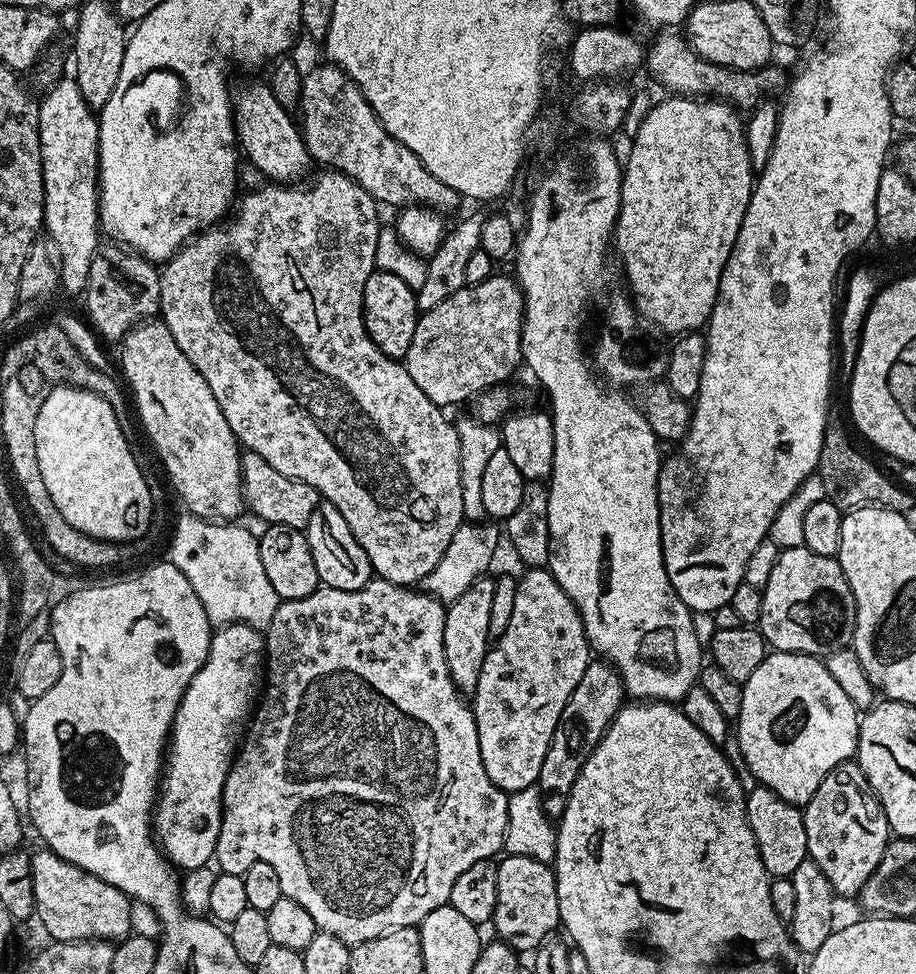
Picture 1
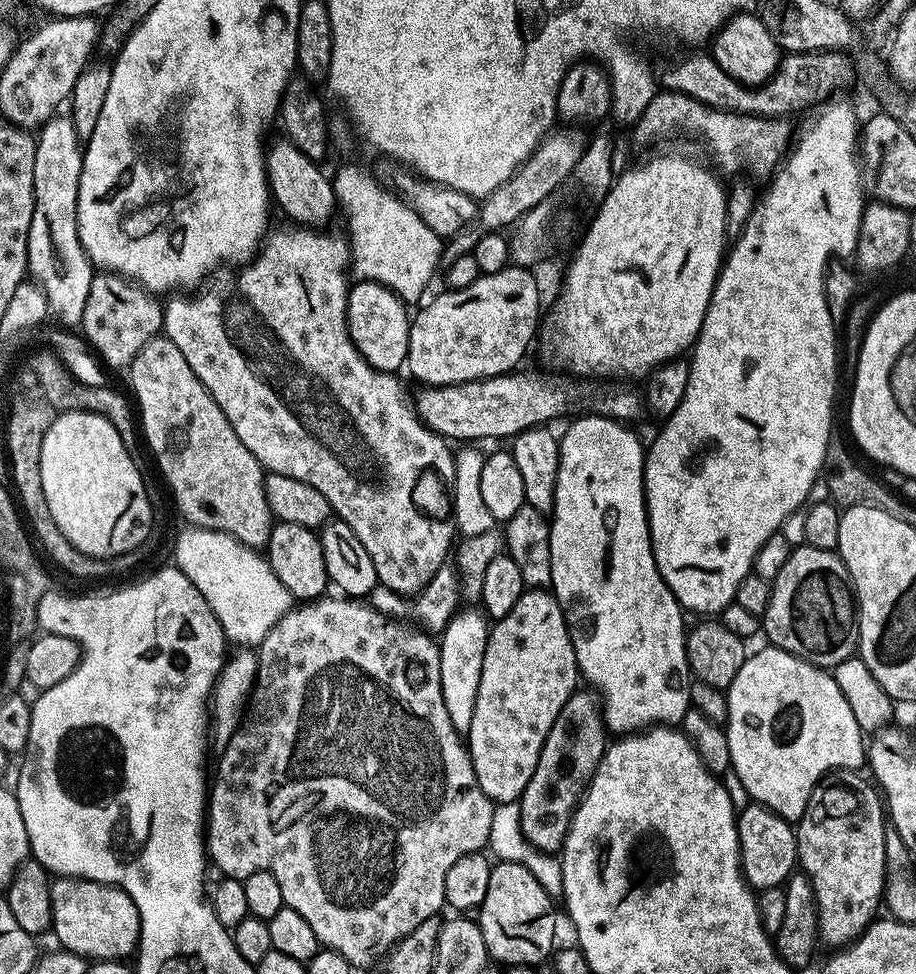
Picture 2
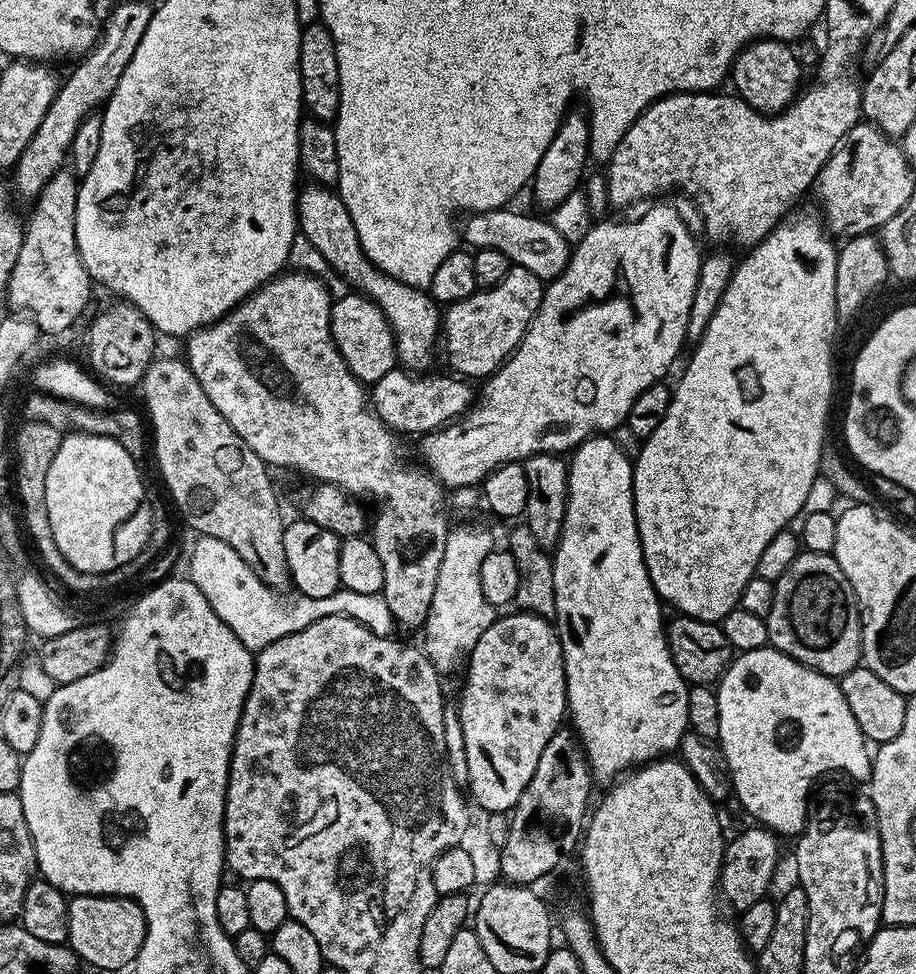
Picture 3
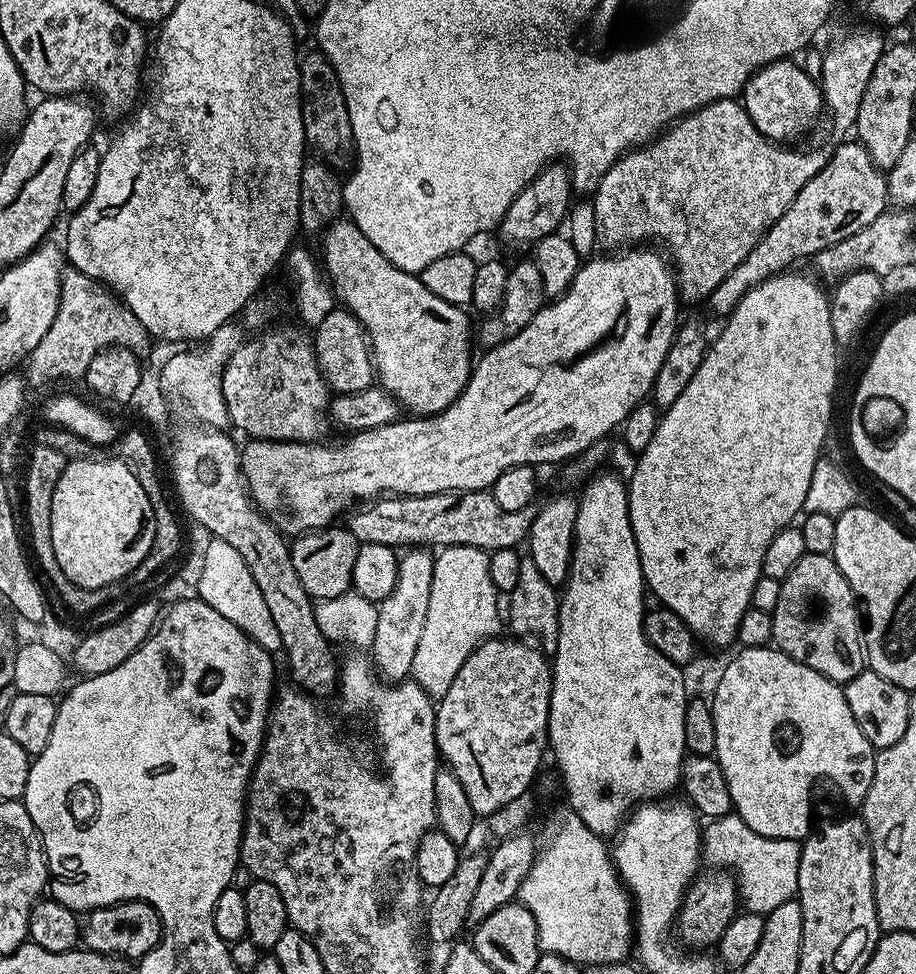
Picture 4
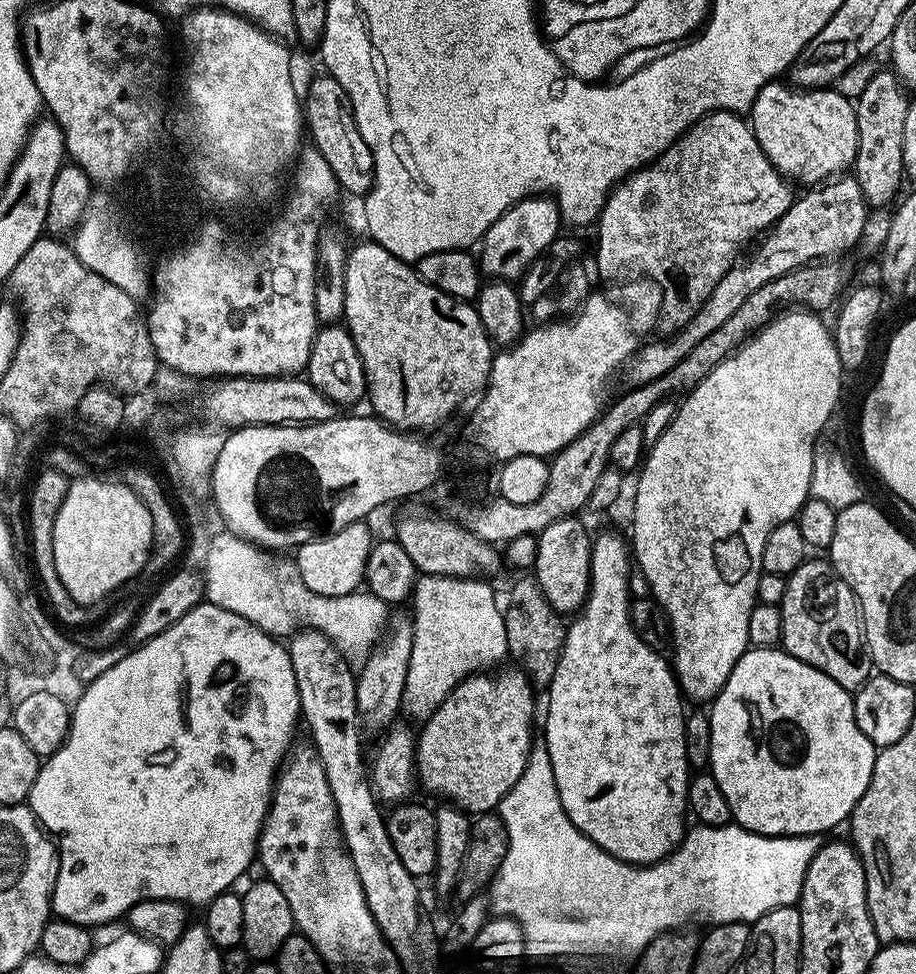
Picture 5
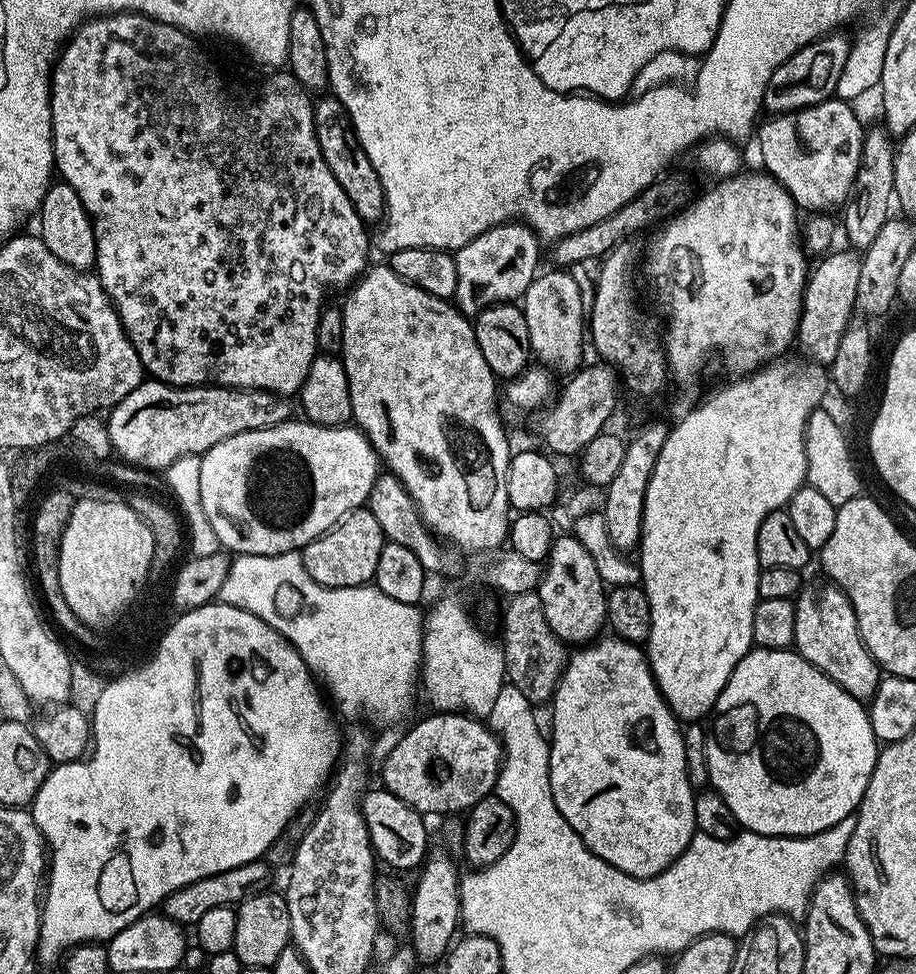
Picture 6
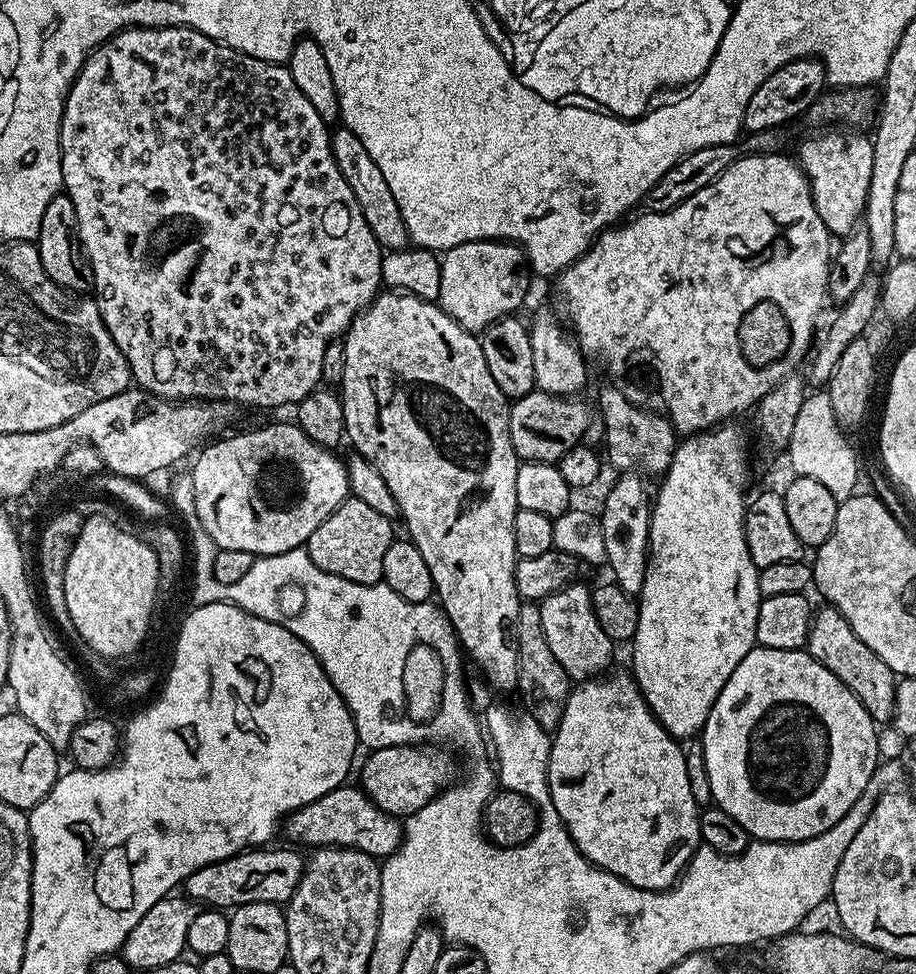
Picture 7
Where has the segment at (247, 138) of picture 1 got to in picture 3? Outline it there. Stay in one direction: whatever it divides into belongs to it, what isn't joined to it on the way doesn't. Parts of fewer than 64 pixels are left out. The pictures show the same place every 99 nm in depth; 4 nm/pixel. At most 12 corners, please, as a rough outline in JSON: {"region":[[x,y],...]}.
{"region":[[328,186],[296,202],[312,248],[373,300],[399,363],[424,370],[442,332],[427,291],[375,268]]}

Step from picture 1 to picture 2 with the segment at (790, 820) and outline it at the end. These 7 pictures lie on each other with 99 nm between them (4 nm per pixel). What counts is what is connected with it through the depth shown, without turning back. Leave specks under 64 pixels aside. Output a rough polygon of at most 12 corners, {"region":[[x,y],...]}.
{"region":[[755,802],[739,809],[740,866],[753,890],[798,868],[796,829]]}

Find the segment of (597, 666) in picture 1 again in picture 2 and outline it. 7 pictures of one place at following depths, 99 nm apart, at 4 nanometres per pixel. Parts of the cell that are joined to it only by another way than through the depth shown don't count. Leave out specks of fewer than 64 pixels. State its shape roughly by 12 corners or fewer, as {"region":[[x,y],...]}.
{"region":[[595,691],[562,706],[520,795],[521,832],[559,853],[604,757]]}

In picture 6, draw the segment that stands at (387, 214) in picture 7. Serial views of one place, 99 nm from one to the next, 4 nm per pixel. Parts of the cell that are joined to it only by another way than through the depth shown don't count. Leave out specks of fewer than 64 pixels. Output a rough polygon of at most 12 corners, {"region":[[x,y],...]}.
{"region":[[342,102],[312,110],[322,158],[354,210],[371,217],[384,187]]}

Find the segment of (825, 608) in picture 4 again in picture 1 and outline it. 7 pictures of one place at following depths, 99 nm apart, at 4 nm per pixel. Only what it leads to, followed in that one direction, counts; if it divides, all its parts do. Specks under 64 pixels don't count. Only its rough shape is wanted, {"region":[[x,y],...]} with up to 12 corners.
{"region":[[785,548],[762,591],[769,649],[851,645],[856,603],[837,557]]}

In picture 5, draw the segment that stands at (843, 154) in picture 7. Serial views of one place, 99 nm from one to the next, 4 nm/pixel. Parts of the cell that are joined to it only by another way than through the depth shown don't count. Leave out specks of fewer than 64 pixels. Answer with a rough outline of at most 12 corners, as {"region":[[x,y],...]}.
{"region":[[762,86],[766,158],[797,185],[847,173],[855,103],[832,86]]}

